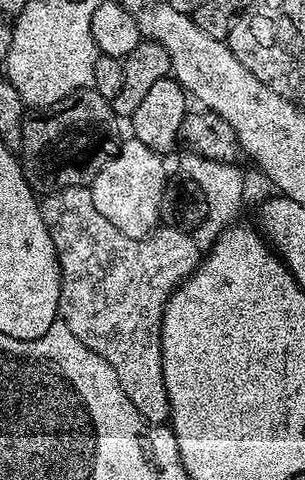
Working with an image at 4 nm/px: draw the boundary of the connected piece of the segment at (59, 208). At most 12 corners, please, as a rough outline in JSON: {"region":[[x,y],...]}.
{"region":[[91,187],[47,193],[59,319],[114,366],[150,424],[169,415],[162,314],[195,235],[130,238]]}

